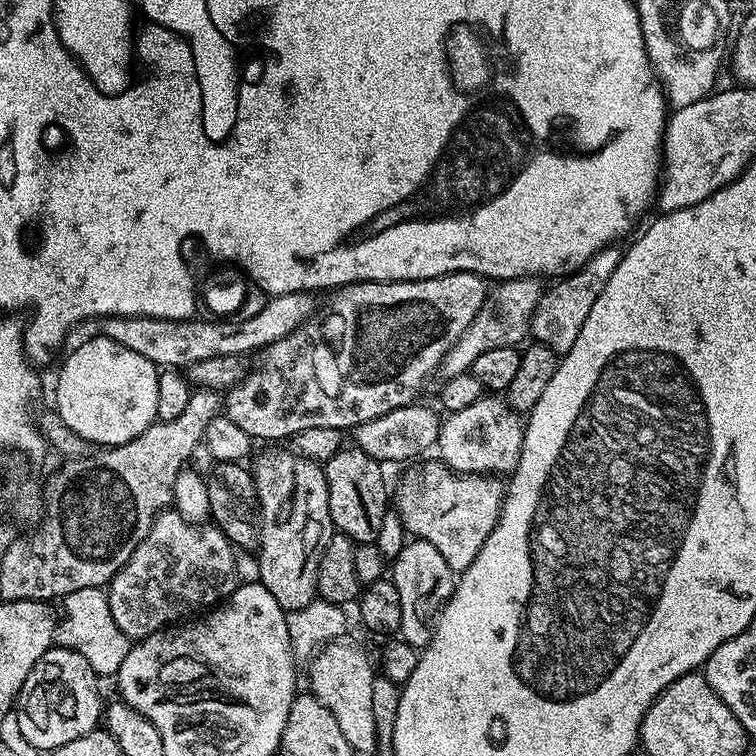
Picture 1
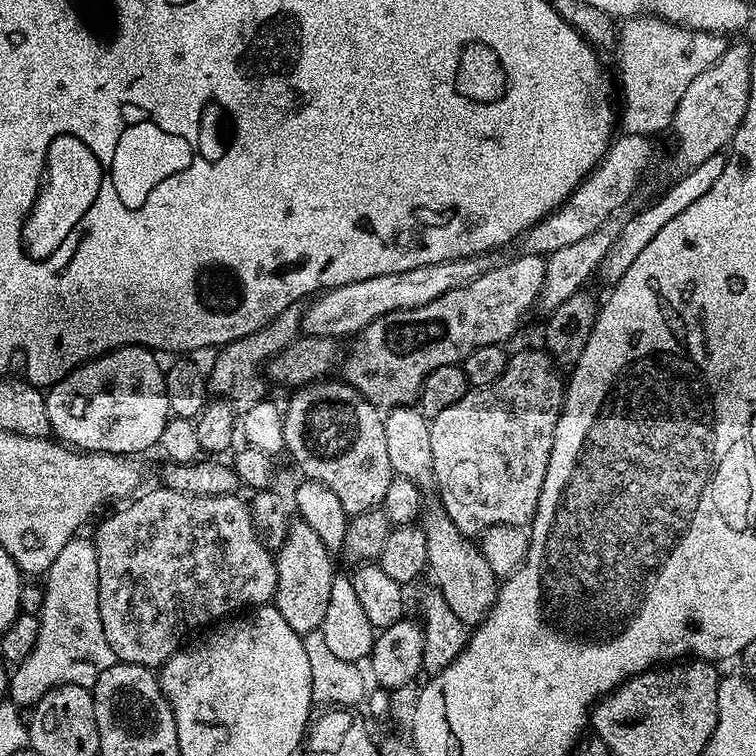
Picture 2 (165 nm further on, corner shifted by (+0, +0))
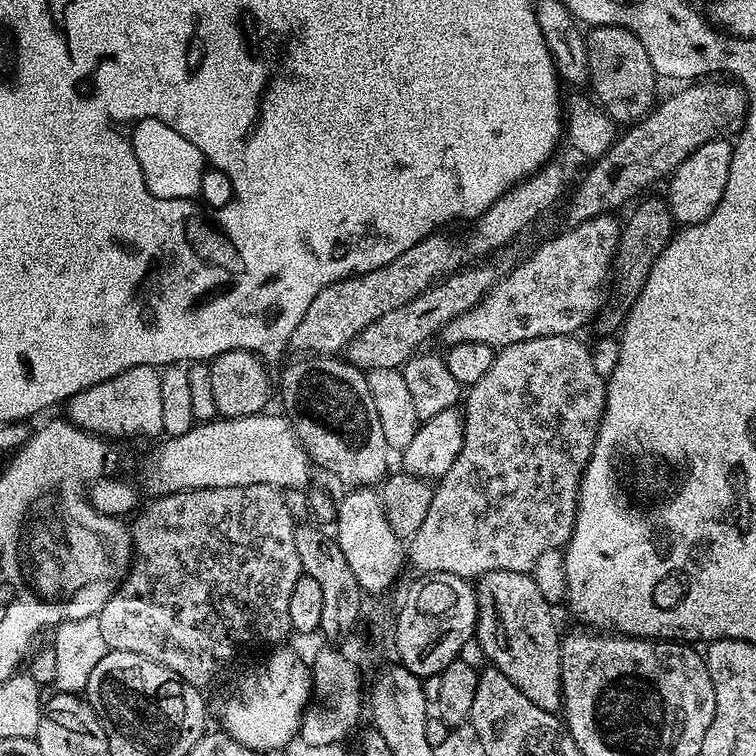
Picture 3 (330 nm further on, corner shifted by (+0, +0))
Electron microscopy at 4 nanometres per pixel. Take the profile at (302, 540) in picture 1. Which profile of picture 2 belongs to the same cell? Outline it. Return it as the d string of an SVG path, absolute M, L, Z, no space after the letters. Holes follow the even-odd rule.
M301 518L293 519L283 544L275 553L278 570L278 586L274 597L274 607L280 611L290 630L305 634L321 629L326 618L326 606L330 603L333 553L328 551L322 538Z

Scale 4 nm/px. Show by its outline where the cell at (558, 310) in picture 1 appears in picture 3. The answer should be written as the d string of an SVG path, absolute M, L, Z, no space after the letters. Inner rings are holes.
M717 138L698 146L694 154L690 154L667 177L668 193L666 199L668 209L672 211L673 221L677 225L703 224L706 218L714 214L718 202L722 202L722 194L726 190L726 178L730 178L730 162L734 144L731 139Z

